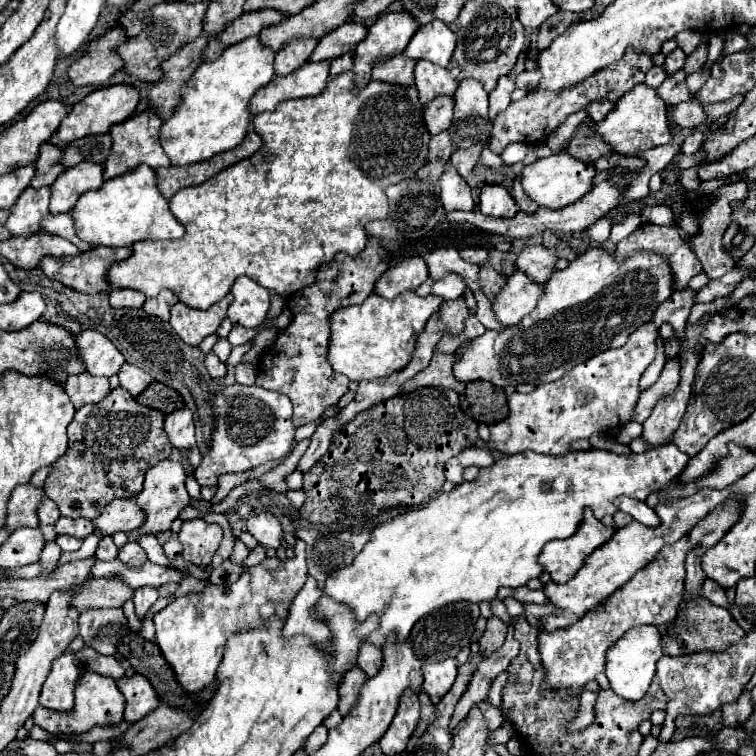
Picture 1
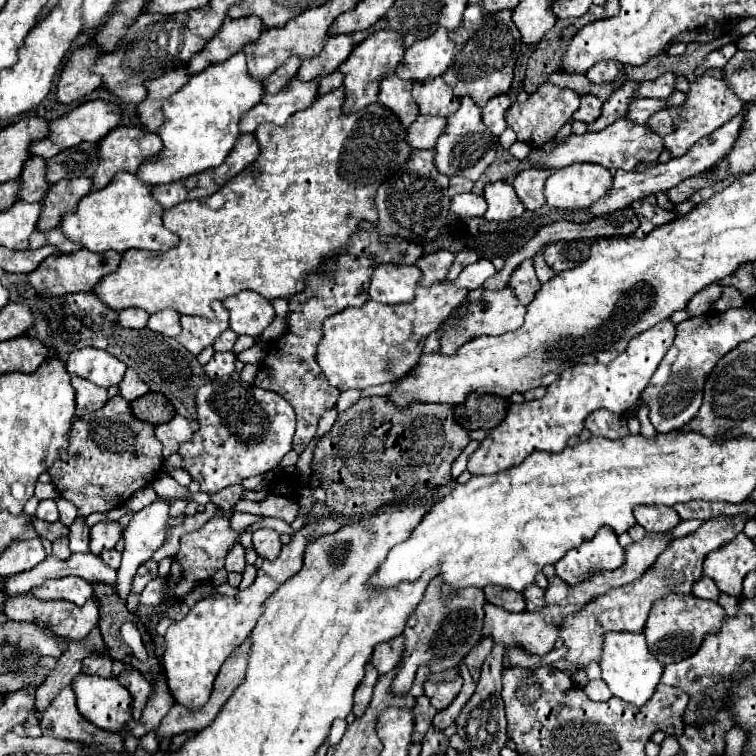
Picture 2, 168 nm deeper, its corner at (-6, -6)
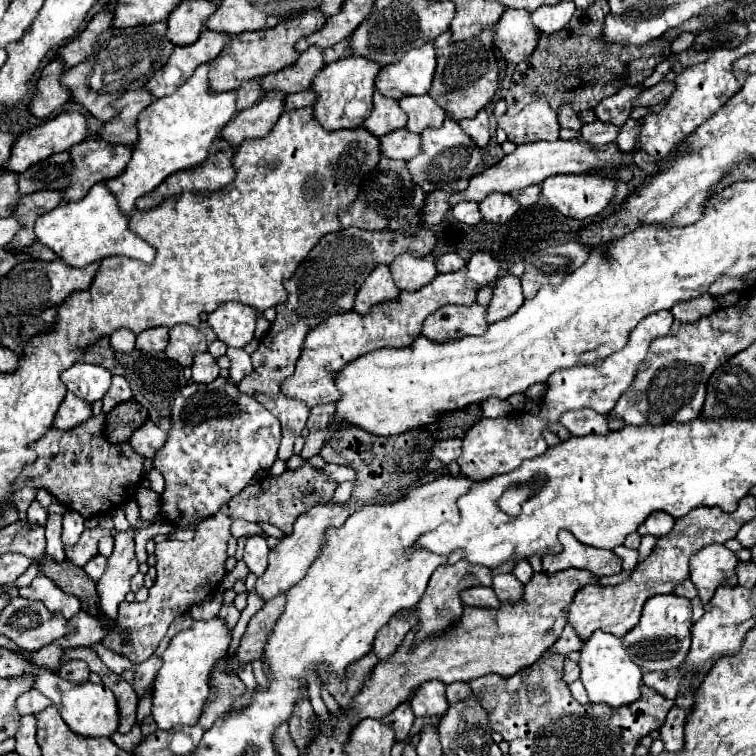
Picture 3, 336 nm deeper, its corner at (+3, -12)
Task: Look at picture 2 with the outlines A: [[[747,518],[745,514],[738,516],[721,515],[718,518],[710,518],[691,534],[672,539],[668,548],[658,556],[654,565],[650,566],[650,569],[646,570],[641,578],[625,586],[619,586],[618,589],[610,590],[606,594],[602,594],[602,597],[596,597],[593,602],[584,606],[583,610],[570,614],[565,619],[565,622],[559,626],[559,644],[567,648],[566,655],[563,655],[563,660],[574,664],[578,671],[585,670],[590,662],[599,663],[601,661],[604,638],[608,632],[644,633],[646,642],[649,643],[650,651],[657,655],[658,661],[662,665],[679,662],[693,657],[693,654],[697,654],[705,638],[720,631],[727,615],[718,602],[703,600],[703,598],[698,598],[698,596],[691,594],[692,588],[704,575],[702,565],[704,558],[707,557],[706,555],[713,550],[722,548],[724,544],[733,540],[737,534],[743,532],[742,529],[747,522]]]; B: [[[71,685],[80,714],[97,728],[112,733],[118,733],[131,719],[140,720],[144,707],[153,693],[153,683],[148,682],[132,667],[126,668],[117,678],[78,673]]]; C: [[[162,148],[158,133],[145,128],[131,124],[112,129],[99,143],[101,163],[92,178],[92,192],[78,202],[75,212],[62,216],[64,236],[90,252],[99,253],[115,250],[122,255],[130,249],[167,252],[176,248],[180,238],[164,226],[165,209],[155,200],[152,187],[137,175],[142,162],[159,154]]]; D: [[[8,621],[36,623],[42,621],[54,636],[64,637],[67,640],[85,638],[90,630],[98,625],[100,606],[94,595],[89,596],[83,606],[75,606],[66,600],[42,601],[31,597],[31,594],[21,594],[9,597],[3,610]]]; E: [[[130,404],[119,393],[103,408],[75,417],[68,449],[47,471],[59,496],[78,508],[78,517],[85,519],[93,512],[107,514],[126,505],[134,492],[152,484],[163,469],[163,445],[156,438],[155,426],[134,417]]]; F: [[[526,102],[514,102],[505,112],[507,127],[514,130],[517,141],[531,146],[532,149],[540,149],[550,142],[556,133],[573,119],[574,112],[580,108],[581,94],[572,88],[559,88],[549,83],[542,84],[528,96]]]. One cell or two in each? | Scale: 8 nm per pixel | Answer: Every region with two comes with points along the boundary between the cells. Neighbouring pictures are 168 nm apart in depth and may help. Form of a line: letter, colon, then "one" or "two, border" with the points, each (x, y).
A: two, border (690, 594), (670, 593), (667, 596), (663, 596), (650, 610), (644, 624), (644, 632)
B: two, border (117, 678), (117, 681), (130, 694), (132, 718)
C: two, border (136, 173), (124, 170), (119, 171), (104, 187), (93, 189)
D: one
E: one
F: one

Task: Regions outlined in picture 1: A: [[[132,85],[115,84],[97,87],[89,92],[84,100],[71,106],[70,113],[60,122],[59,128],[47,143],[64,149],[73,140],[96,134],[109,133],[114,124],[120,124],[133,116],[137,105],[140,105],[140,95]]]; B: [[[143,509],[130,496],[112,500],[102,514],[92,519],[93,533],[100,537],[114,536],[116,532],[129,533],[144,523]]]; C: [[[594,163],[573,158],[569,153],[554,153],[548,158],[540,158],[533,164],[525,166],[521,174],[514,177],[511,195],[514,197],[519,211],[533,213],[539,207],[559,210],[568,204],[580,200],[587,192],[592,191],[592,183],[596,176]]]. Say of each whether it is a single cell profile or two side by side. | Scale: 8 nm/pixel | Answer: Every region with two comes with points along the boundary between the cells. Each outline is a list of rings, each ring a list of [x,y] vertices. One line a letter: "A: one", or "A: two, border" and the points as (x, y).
A: one
B: one
C: two, border (521, 174), (521, 187), (537, 203), (538, 207)

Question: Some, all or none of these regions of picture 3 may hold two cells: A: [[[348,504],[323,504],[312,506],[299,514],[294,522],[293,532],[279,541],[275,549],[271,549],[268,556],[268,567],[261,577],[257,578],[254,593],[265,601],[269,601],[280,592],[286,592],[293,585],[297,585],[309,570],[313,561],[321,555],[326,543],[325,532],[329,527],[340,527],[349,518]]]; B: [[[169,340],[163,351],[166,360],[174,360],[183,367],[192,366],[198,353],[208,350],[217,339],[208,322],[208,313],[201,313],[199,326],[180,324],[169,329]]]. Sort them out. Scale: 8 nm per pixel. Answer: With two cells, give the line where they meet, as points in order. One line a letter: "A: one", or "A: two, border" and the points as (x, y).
A: one
B: one

